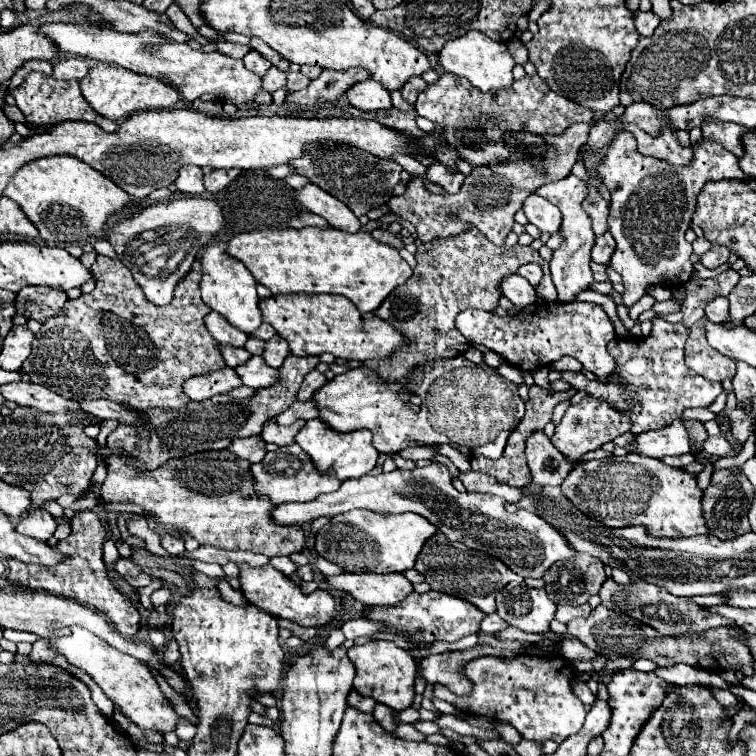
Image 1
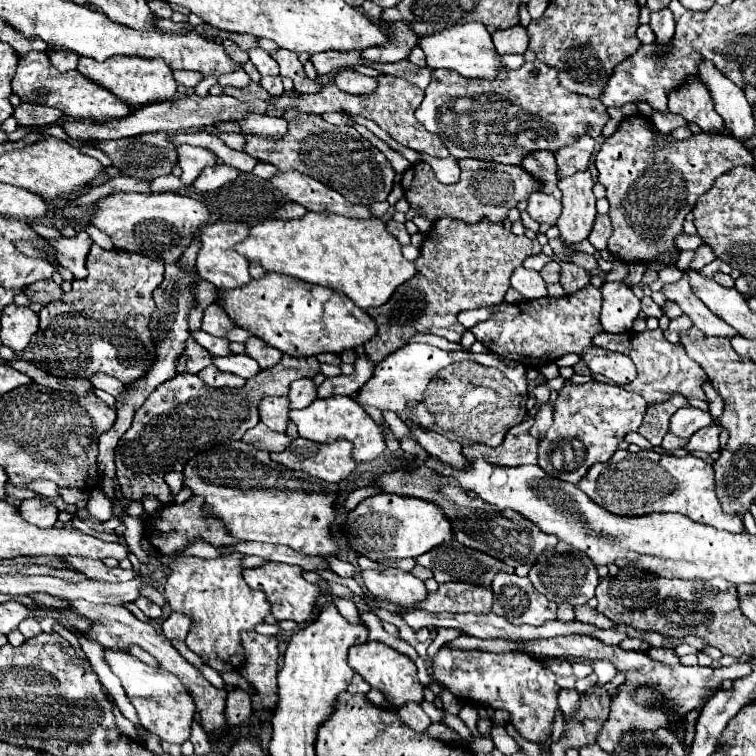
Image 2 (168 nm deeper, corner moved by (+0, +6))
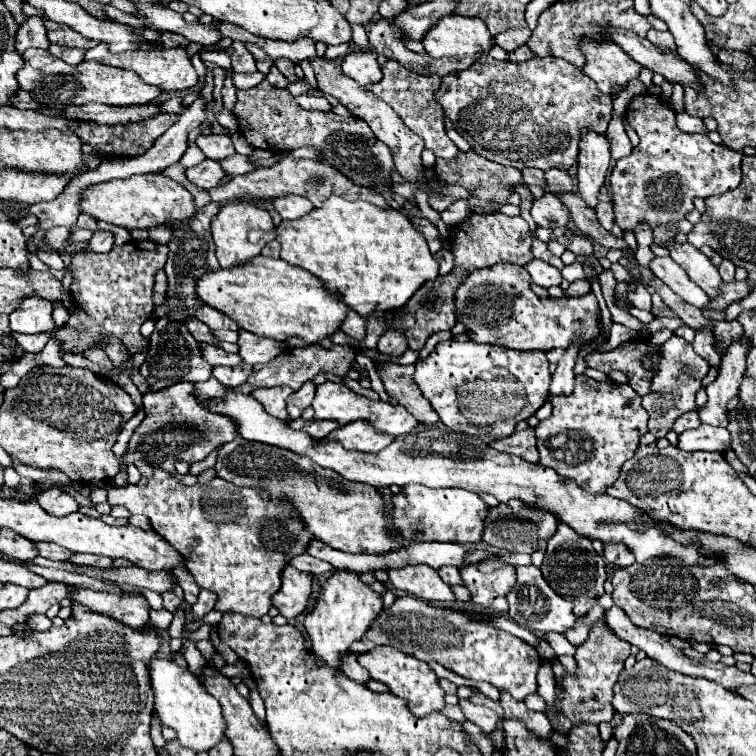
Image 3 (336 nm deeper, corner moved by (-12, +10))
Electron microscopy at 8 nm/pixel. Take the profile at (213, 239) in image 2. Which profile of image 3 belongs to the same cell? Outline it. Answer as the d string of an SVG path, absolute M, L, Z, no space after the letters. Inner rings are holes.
M228 202L220 208L220 212L212 220L212 238L216 244L216 258L222 268L232 268L250 258L258 256L260 250L274 240L276 228L272 224L272 216L268 210L256 208L248 202Z

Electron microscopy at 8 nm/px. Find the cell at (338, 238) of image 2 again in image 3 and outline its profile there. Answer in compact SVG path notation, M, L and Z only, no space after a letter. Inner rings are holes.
M332 196L320 208L310 210L306 216L282 222L276 228L276 234L276 240L282 246L282 260L314 274L330 292L340 294L342 302L350 310L364 318L374 312L390 312L402 308L426 280L434 280L438 276L438 262L430 254L426 238L412 226L412 222L398 210L380 208L364 200L350 202L340 196Z

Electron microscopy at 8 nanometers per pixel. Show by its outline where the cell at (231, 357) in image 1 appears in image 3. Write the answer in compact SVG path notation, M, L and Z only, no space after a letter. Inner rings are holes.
M184 318L184 324L188 328L188 332L198 340L198 342L212 342L212 344L218 344L218 340L210 334L208 326L200 320L192 320L192 318Z

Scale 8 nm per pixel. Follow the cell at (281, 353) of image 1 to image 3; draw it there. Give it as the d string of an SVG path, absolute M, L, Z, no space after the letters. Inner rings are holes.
M238 330L238 346L240 346L238 354L240 354L242 362L246 362L250 366L260 364L260 362L270 362L282 350L280 342L256 336L246 330Z

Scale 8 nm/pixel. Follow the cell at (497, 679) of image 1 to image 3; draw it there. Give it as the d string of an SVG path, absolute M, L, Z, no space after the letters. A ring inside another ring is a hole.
M400 596L390 608L384 608L376 616L376 622L372 622L368 634L364 634L360 642L352 644L352 654L364 654L378 646L392 646L418 660L434 660L464 678L490 682L498 690L510 692L516 700L524 700L528 694L536 692L536 672L542 664L536 648L508 632L498 630L496 626L476 622L476 616L474 612L432 606L416 596ZM448 625L452 634L450 640Z

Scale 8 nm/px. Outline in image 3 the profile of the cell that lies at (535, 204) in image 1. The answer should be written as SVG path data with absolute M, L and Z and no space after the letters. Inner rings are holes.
M544 194L542 198L534 200L532 210L530 210L534 222L538 226L546 226L546 228L558 228L558 226L566 226L570 220L570 212L568 208L552 194Z

